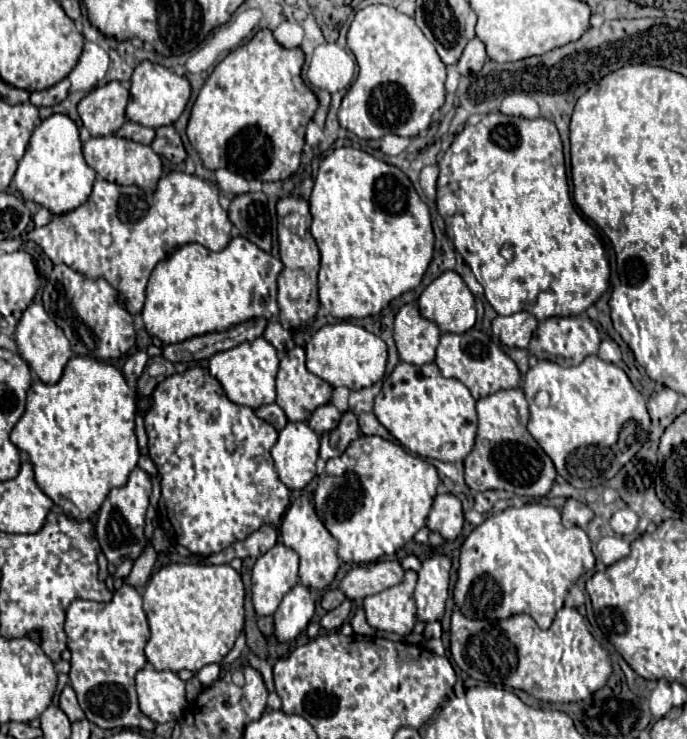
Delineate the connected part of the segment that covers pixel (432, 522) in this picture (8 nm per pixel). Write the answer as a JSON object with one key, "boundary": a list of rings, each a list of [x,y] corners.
{"boundary":[[[437,494],[427,518],[429,530],[439,532],[445,540],[453,540],[459,536],[463,522],[465,518],[459,498],[453,494]]]}

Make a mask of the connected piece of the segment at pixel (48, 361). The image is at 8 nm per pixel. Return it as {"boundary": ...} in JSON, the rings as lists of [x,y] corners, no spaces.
{"boundary":[[[31,304],[21,320],[17,322],[17,330],[15,330],[15,340],[19,346],[19,354],[23,356],[23,360],[33,368],[33,372],[45,382],[45,384],[57,384],[63,368],[67,364],[67,360],[71,358],[71,344],[67,340],[67,336],[63,334],[63,330],[49,318],[49,314],[45,312],[45,308],[41,304]]]}

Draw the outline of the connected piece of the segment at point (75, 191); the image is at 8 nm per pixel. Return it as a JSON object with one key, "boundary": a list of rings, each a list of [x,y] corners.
{"boundary":[[[53,114],[45,118],[31,134],[29,148],[19,160],[15,172],[15,188],[25,200],[47,206],[53,214],[69,212],[87,200],[95,180],[95,170],[87,166],[81,154],[81,140],[77,124],[65,114]]]}

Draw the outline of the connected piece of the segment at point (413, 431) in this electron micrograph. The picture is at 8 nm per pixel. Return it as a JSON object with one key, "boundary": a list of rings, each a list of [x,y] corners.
{"boundary":[[[399,362],[375,398],[375,416],[401,446],[423,458],[457,462],[473,448],[477,430],[475,398],[459,380],[443,378],[433,362],[421,368]]]}

